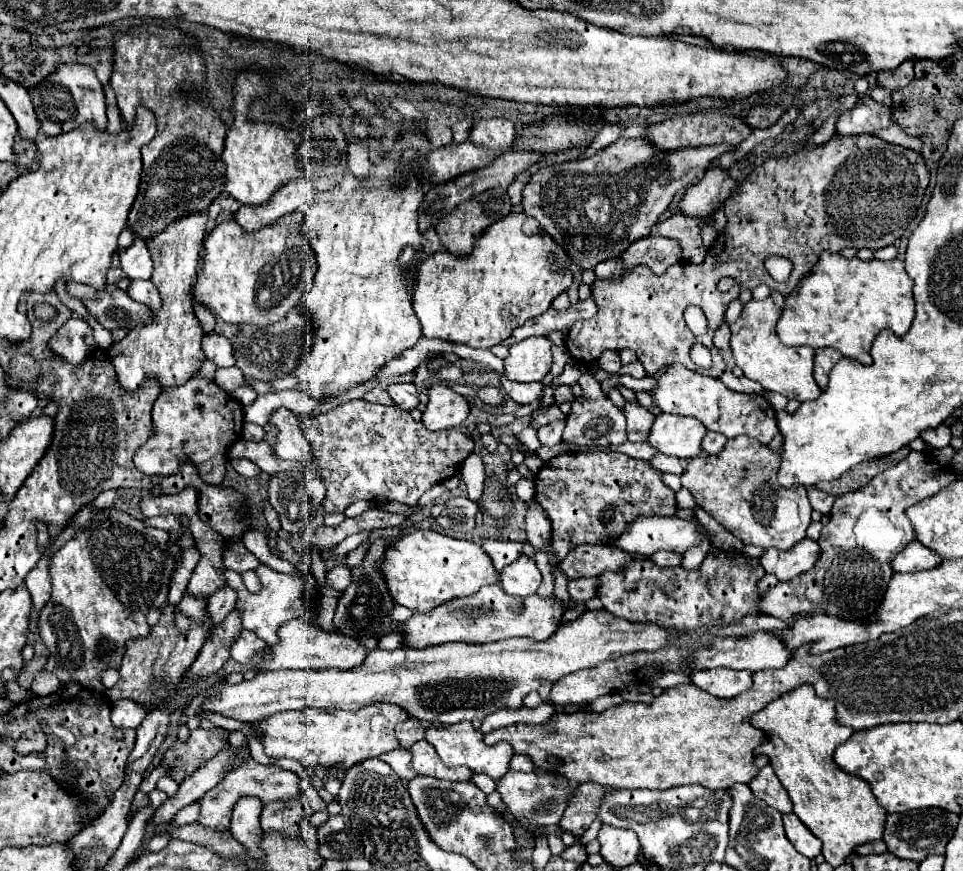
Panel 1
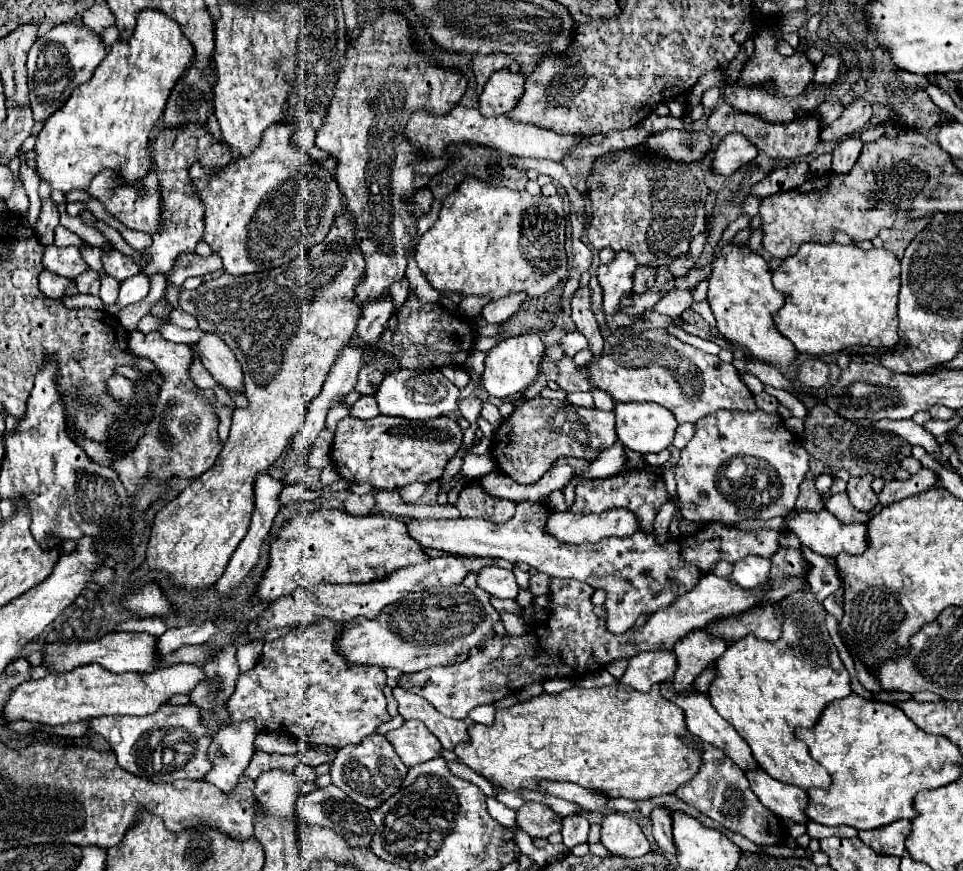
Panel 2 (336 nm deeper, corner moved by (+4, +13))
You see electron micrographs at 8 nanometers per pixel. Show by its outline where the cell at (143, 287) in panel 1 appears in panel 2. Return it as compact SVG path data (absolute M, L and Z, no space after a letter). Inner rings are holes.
M48 246L46 252L44 252L44 258L42 258L42 264L46 270L54 272L54 274L60 274L60 276L66 276L70 280L74 280L76 276L84 274L90 266L82 260L80 252L76 246Z

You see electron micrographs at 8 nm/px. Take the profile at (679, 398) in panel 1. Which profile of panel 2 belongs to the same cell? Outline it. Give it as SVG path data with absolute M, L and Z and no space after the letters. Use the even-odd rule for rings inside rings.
M664 328L644 332L612 332L604 354L588 366L594 388L608 392L614 402L656 402L674 412L678 424L698 422L718 410L754 412L756 400L738 370L718 356L680 342Z

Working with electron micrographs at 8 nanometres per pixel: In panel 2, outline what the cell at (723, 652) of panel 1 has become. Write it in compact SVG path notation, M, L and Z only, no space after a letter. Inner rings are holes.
M672 650L638 652L628 658L628 668L620 678L620 682L634 690L648 692L652 684L662 684L672 680L676 668L678 668L678 660Z

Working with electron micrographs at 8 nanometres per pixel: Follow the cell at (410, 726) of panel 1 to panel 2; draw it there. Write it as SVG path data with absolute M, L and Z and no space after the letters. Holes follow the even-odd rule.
M374 732L374 734L366 736L366 740L362 740L362 744L338 750L336 758L332 762L330 776L332 776L332 784L342 788L354 802L366 806L368 810L374 810L374 808L378 808L378 804L386 802L388 796L392 796L400 788L406 772L408 772L408 768L402 764L400 756L388 742L388 738L384 734Z

